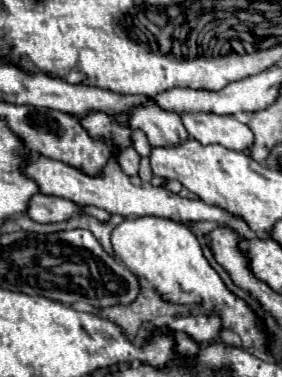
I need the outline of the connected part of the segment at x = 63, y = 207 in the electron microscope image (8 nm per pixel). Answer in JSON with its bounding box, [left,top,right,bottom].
[26,194,80,224]

